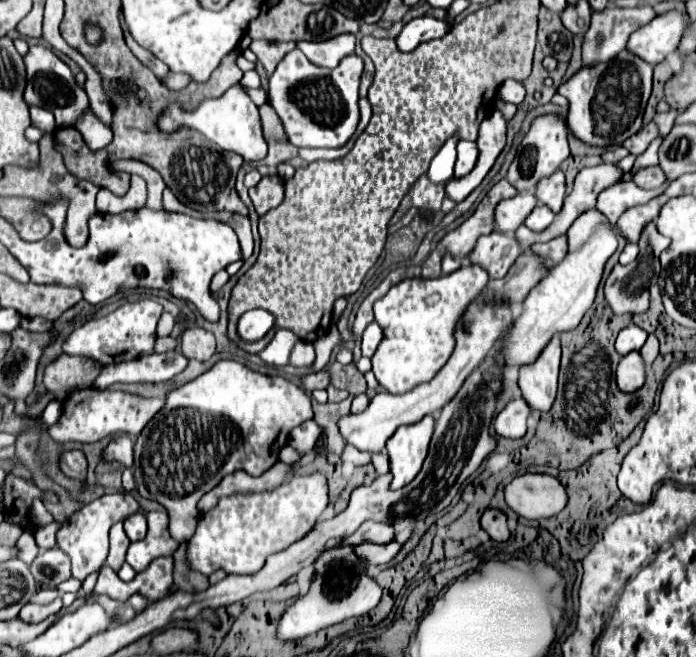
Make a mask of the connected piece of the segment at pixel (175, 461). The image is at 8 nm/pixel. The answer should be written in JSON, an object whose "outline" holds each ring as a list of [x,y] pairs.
{"outline":[[[218,361],[210,371],[194,381],[170,391],[164,411],[160,411],[160,415],[156,415],[156,419],[152,419],[152,423],[148,423],[148,427],[138,435],[134,451],[134,479],[138,493],[144,499],[158,501],[166,507],[172,539],[186,543],[196,531],[200,515],[196,503],[200,497],[234,471],[242,469],[250,475],[262,475],[274,467],[280,461],[280,451],[286,447],[290,431],[308,419],[312,419],[310,399],[296,385],[290,385],[282,377],[256,373],[238,361]]]}

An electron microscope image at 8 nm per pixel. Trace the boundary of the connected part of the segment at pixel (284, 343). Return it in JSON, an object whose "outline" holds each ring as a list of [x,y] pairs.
{"outline":[[[278,329],[274,339],[270,341],[270,345],[258,353],[258,357],[266,363],[266,365],[274,365],[274,367],[286,367],[290,365],[290,353],[294,349],[294,345],[298,343],[298,337],[288,331],[288,329]]]}

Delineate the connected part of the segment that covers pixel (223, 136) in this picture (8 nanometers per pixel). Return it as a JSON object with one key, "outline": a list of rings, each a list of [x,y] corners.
{"outline":[[[242,85],[230,87],[218,99],[204,99],[196,109],[184,109],[180,103],[168,105],[156,119],[156,127],[162,133],[176,133],[180,129],[200,131],[208,141],[220,145],[224,151],[234,151],[244,157],[244,161],[260,161],[266,157],[266,141],[262,137],[262,123],[258,107],[248,99]]]}

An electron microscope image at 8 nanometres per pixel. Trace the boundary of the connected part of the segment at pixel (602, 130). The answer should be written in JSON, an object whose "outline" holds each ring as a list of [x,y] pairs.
{"outline":[[[630,49],[620,51],[612,61],[608,63],[596,63],[582,67],[578,73],[574,73],[566,83],[558,87],[558,93],[564,95],[570,101],[568,111],[568,129],[584,143],[590,145],[620,145],[630,135],[634,135],[642,127],[642,115],[644,107],[648,103],[652,91],[652,65],[634,55]]]}

